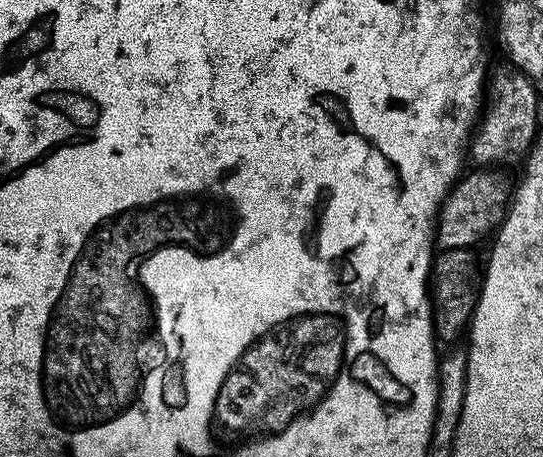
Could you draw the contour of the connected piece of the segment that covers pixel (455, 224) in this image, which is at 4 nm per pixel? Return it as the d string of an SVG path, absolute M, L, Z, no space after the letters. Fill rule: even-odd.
M474 168L446 196L436 219L436 242L441 249L474 248L486 229L501 226L512 197L512 182L502 168ZM467 177L467 178L466 178ZM466 178L466 179L465 179Z

